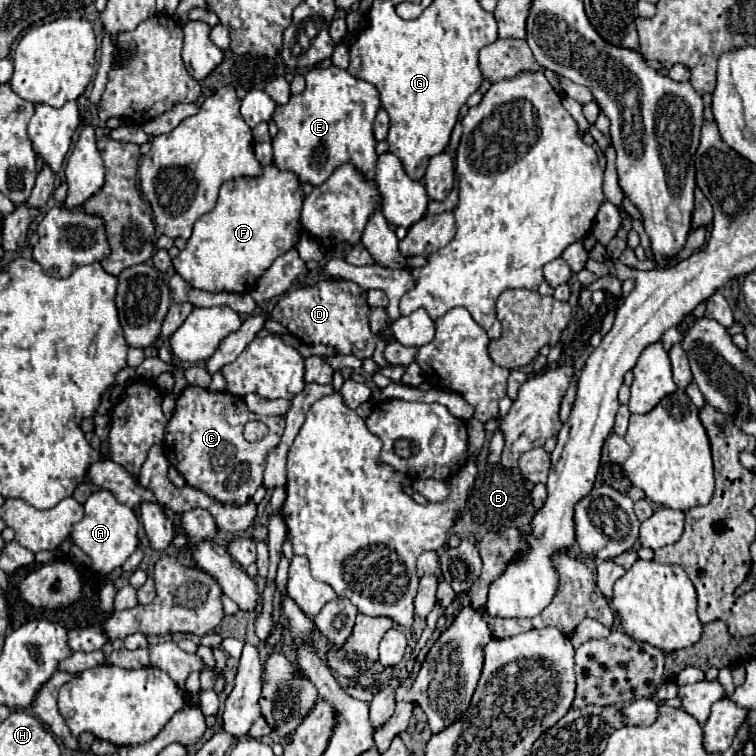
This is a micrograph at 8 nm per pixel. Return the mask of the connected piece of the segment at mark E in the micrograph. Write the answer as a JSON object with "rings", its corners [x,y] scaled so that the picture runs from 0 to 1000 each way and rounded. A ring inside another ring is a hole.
{"rings":[[[446,87],[414,90],[403,98],[406,114],[398,124],[388,124],[374,140],[361,148],[361,161],[369,175],[361,183],[361,217],[369,225],[388,228],[398,243],[425,246],[430,235],[454,217],[467,217],[485,241],[495,235],[493,209],[496,183],[493,159],[504,143],[501,122],[493,111],[464,101]],[[493,222],[493,224],[492,224]]]}

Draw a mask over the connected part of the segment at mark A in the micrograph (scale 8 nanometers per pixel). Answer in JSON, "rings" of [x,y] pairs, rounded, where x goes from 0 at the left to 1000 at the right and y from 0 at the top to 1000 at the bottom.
{"rings":[[[126,648],[110,669],[112,685],[97,696],[94,712],[123,741],[126,757],[144,759],[152,751],[163,749],[163,743],[181,728],[184,688],[179,677],[171,669],[157,667],[144,648]]]}

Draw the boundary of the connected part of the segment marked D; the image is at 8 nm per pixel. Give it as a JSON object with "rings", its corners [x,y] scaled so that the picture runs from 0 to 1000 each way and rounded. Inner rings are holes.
{"rings":[[[425,370],[417,378],[403,378],[403,381],[393,381],[388,386],[374,389],[374,394],[369,394],[369,399],[364,402],[358,421],[369,423],[374,431],[380,431],[385,437],[388,444],[393,444],[401,455],[433,455],[448,463],[448,468],[470,468],[472,474],[491,474],[493,463],[496,463],[496,444],[488,437],[488,413],[491,407],[483,399],[483,384],[475,381],[470,373],[459,373],[459,370]]]}

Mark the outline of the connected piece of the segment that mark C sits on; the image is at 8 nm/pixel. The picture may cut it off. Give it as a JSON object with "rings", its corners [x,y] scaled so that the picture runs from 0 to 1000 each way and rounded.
{"rings":[[[247,511],[234,526],[234,540],[221,561],[216,598],[224,614],[239,624],[250,643],[269,648],[295,667],[324,667],[345,643],[351,619],[348,585],[332,587],[321,579],[321,561],[329,556],[345,556],[353,561],[356,571],[361,571],[361,593],[369,587],[377,569],[374,550],[343,550],[335,548],[316,524]]]}

